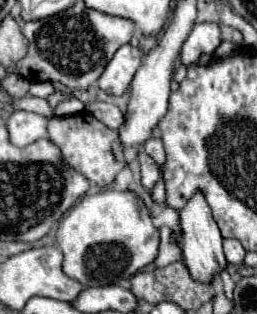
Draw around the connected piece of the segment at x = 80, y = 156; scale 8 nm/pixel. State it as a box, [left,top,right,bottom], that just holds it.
[48,112,126,188]

